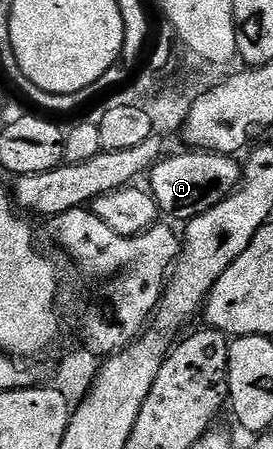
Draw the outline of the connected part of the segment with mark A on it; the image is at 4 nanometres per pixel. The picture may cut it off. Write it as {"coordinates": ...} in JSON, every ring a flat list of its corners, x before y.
{"coordinates":[[204,151,185,152,189,153,162,157,147,174,147,188,156,199,162,214,170,213,171,216,178,217,181,223,187,223,192,217,203,215,223,203,223,199,231,196,241,184,243,172,242,162,236,156]]}

